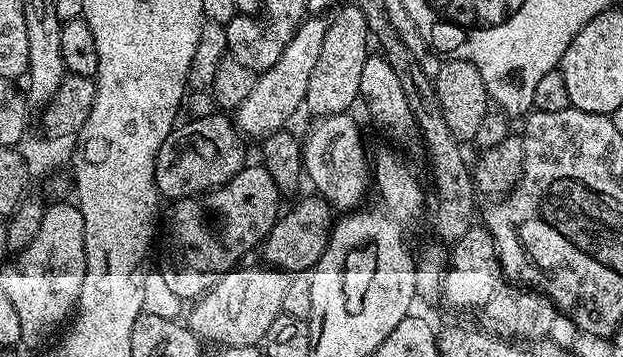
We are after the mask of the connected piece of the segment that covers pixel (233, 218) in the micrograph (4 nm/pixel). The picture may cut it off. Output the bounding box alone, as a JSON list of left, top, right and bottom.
[207,165,281,256]

